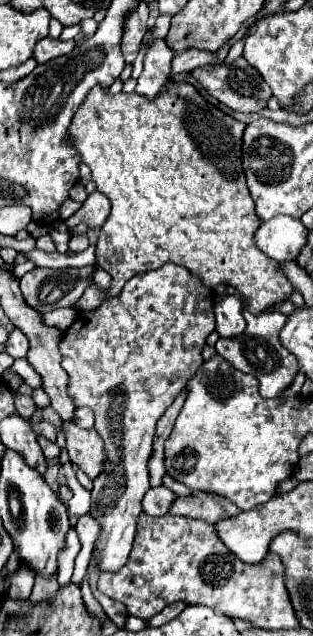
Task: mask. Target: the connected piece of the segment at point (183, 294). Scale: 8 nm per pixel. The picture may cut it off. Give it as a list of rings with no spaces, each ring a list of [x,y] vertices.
[[[166,263],[160,269],[140,273],[126,281],[120,295],[106,297],[98,309],[78,313],[60,339],[62,367],[68,373],[68,393],[76,407],[90,407],[94,411],[94,429],[106,445],[106,463],[102,473],[94,479],[90,509],[90,515],[102,523],[102,533],[96,541],[96,549],[102,557],[100,571],[118,571],[128,559],[138,515],[142,513],[140,501],[150,489],[148,461],[154,451],[152,439],[156,435],[156,423],[202,365],[202,347],[214,331],[214,321],[214,291],[204,287],[198,275],[188,269]]]

